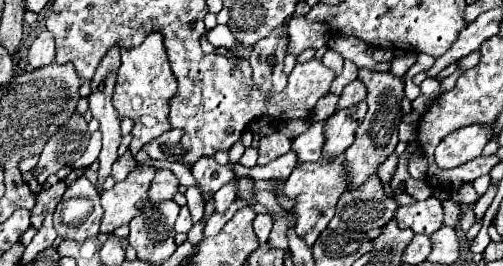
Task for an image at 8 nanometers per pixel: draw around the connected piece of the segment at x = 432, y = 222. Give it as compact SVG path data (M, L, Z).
M431 196L413 206L399 206L395 218L399 228L411 228L415 234L429 236L443 224L443 206Z

